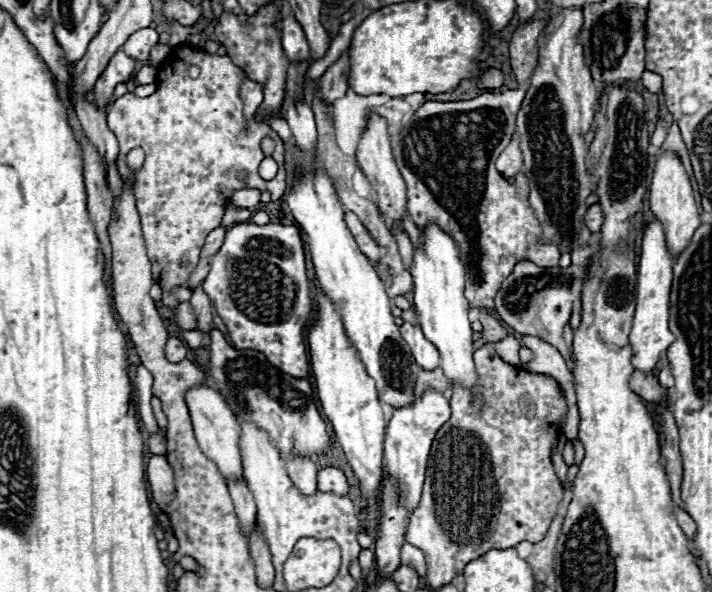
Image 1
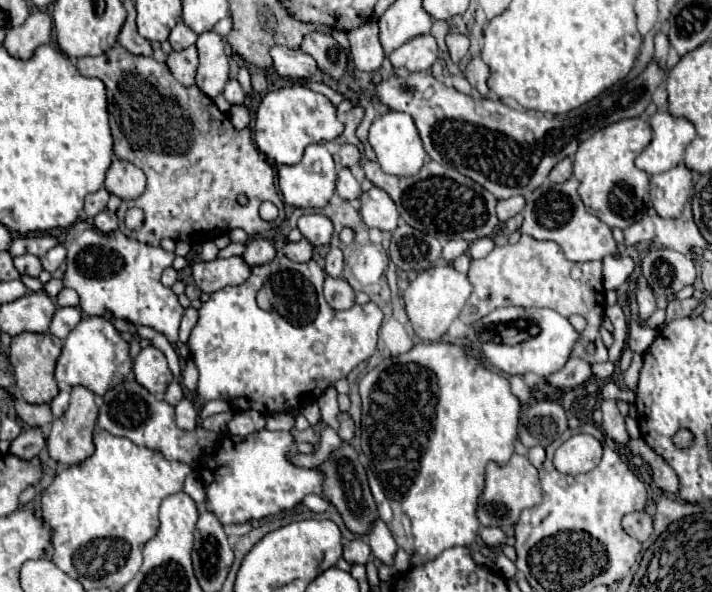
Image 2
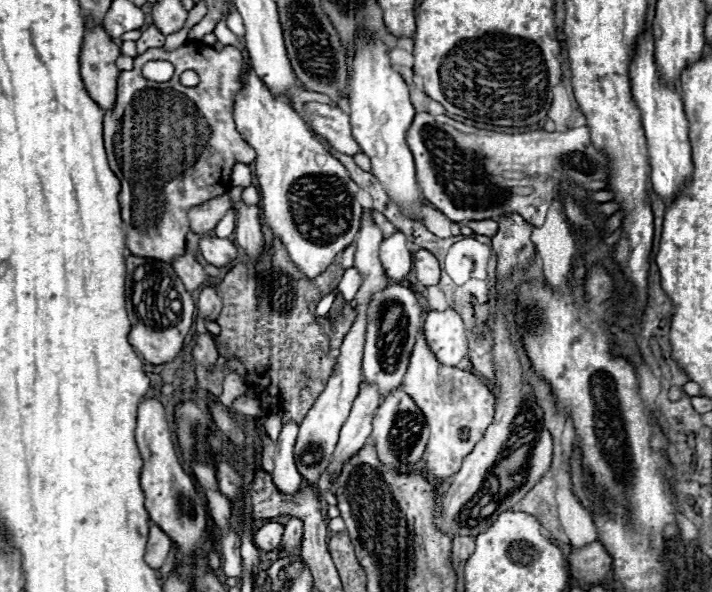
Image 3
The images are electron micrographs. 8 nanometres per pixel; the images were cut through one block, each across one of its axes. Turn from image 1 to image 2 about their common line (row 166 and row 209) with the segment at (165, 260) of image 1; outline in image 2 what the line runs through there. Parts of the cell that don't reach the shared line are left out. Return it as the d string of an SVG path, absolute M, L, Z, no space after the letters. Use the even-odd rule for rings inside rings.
M118 44L110 48L106 54L78 58L76 68L82 76L100 78L106 84L110 128L114 136L114 154L118 160L126 160L142 168L148 178L144 194L136 200L128 200L118 208L122 234L138 242L146 242L148 246L158 246L164 238L172 238L174 242L182 240L188 244L202 244L222 234L228 234L234 228L242 228L248 236L258 236L266 230L278 228L284 222L284 202L274 186L274 170L260 156L256 144L252 142L250 130L234 130L230 118L222 114L216 108L214 100L202 94L198 86L184 88L176 82L166 64L156 62L150 56L134 56ZM238 194L248 196L248 206L240 206L236 202ZM266 200L274 202L280 212L274 222L264 222L258 214L260 204ZM132 206L144 210L144 226L136 232L124 226L124 212Z

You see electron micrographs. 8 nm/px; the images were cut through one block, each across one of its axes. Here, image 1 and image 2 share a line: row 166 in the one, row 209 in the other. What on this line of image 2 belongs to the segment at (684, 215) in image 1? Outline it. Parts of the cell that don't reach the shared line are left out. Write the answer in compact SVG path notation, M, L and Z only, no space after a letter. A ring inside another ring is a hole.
M678 164L672 170L650 178L650 196L654 210L666 220L682 216L684 204L690 198L690 190L692 172L684 164Z

